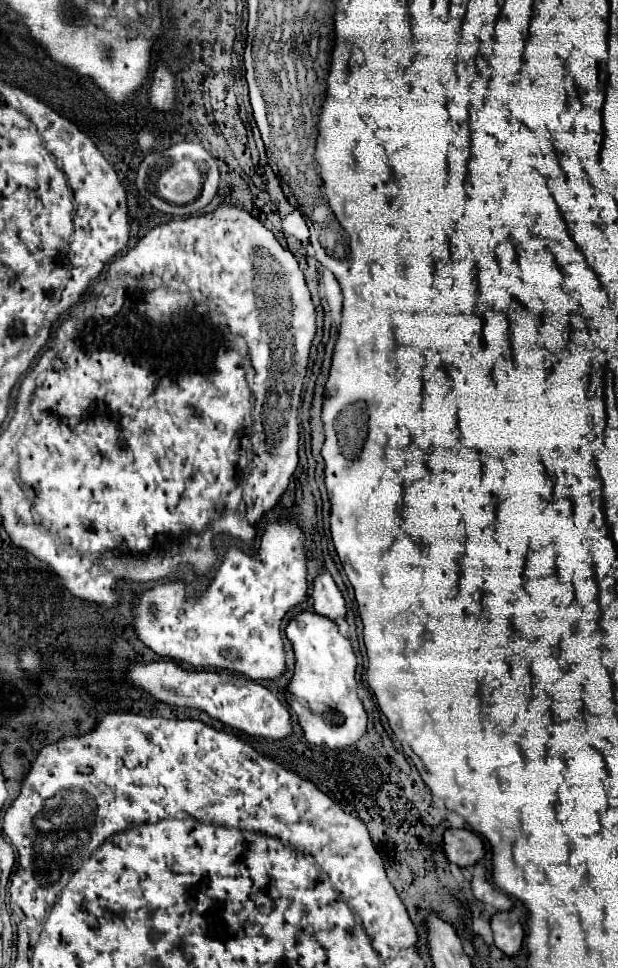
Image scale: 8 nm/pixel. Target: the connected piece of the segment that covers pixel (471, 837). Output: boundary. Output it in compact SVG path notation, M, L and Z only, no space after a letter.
M446 829L444 833L444 855L448 861L470 867L484 857L486 849L482 839L470 829Z

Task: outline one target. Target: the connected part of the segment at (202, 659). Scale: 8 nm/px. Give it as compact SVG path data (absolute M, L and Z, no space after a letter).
M292 517L268 519L264 533L260 537L260 547L256 551L244 551L230 545L222 563L218 565L212 581L200 595L188 595L184 581L154 583L150 589L134 595L134 631L136 637L160 657L176 659L196 671L204 669L224 669L232 673L242 673L252 681L276 679L286 673L284 663L284 643L282 643L282 621L288 611L306 601L308 593L308 555L304 547L304 531L296 525Z

